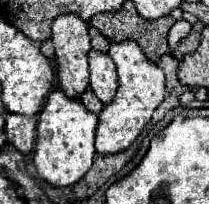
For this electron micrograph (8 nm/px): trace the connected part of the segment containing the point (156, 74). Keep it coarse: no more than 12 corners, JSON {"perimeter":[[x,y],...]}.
{"perimeter":[[112,43],[118,91],[96,127],[100,155],[128,149],[164,99],[164,71]]}

